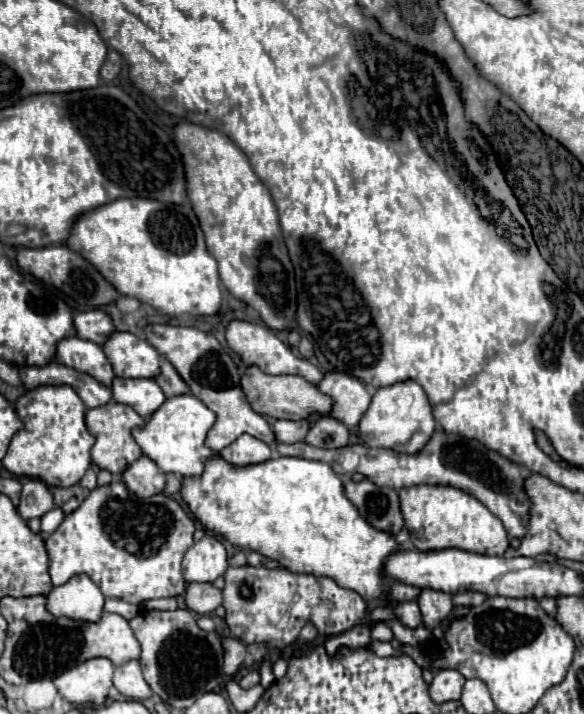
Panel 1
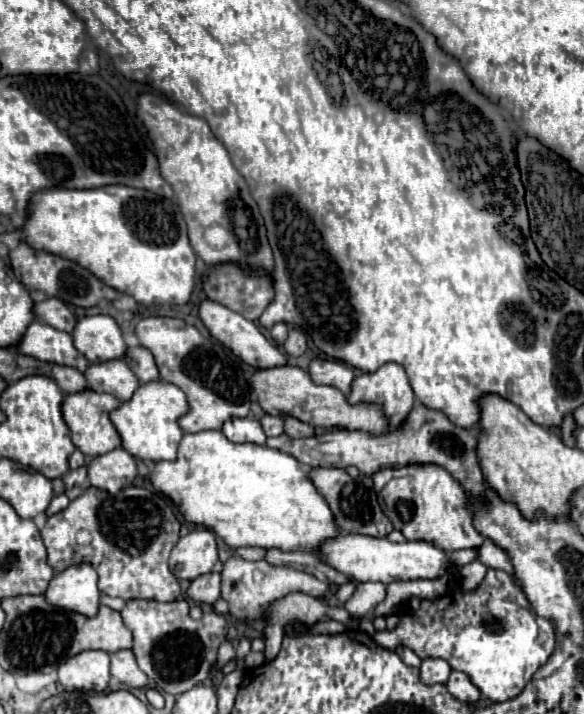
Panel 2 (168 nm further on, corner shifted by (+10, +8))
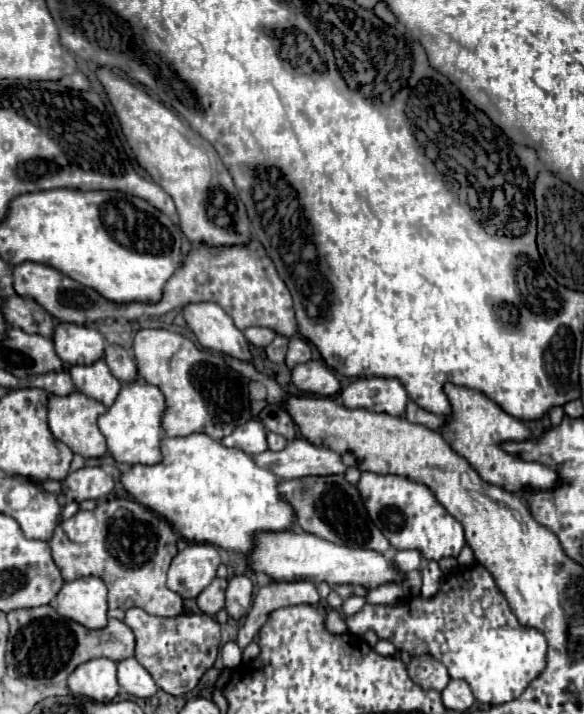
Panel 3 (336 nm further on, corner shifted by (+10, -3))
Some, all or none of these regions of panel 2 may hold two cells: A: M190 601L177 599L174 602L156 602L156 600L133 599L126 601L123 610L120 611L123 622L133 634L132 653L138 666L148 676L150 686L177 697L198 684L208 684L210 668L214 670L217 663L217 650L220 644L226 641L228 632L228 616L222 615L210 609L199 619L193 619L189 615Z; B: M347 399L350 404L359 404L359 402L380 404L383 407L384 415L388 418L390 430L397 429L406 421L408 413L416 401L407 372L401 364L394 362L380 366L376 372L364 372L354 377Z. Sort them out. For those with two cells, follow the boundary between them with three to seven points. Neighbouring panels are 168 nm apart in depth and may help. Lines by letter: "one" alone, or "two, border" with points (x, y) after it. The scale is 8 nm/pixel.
A: one
B: one

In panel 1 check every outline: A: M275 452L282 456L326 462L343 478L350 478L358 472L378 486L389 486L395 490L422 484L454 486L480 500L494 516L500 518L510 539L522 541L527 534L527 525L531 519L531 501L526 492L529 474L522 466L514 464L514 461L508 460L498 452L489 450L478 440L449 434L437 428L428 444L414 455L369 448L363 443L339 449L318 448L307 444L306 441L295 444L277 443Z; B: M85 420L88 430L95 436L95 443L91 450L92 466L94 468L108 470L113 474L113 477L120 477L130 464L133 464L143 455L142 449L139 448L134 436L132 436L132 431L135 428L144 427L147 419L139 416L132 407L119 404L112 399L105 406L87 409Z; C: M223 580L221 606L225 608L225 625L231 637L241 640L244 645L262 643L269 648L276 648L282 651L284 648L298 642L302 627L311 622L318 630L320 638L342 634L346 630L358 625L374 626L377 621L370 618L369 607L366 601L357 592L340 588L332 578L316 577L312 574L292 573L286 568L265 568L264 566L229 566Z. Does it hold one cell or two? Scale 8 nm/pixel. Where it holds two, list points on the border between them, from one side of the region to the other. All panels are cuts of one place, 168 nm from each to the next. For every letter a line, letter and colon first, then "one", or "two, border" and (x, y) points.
A: one
B: one
C: one

